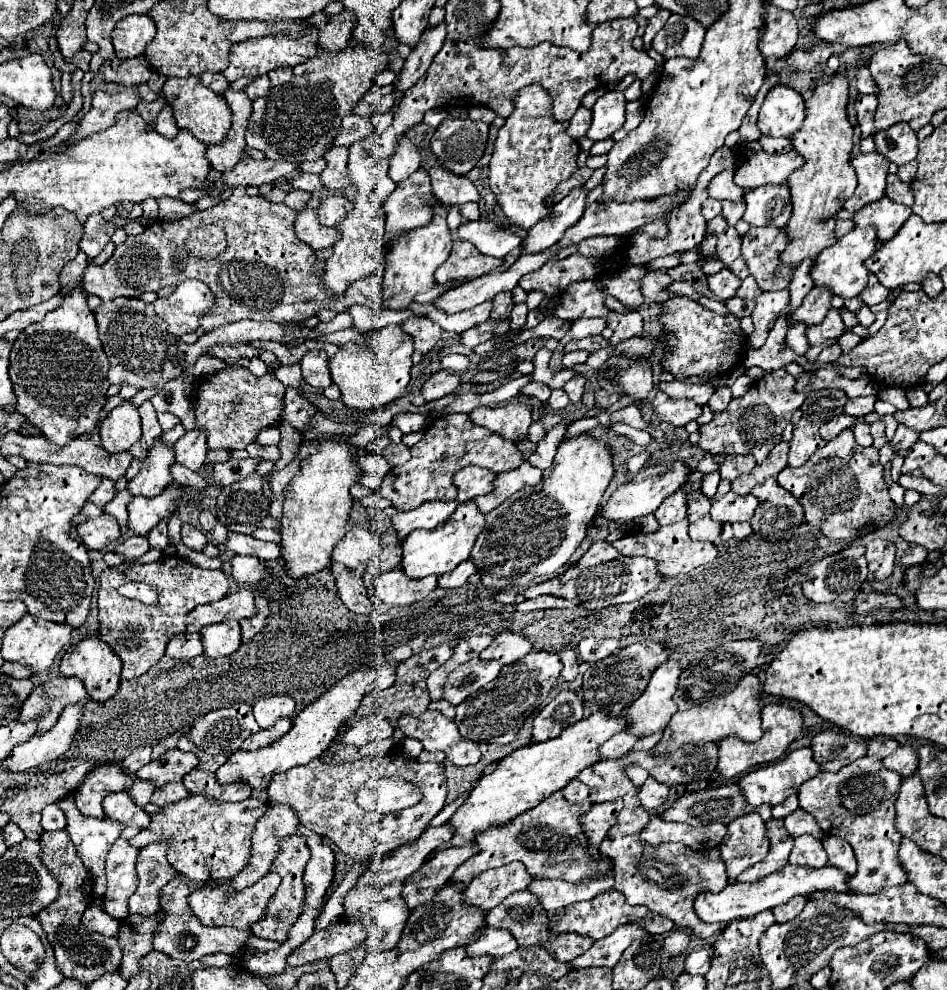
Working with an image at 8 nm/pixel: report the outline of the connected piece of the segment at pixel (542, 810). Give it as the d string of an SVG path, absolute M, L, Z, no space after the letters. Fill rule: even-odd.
M555 792L547 800L543 800L539 806L531 808L529 812L523 812L519 820L513 820L511 824L507 824L509 828L491 828L491 832L481 832L475 840L479 844L479 854L467 860L457 872L453 872L449 886L465 886L481 872L499 868L513 860L523 862L527 872L533 878L555 878L555 880L565 880L573 884L609 874L613 868L613 862L609 858L607 860L589 858L587 836L581 834L575 844L575 837L582 833L579 816L589 806L591 806L591 800L585 800L583 804L567 804L561 792Z

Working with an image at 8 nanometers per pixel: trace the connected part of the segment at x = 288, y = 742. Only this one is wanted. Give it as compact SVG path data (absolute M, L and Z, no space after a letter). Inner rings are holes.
M377 656L369 668L359 668L351 672L351 676L345 676L341 684L335 684L325 694L321 694L319 700L311 702L293 720L293 728L281 740L275 740L273 744L253 750L253 752L241 752L241 750L233 752L225 764L215 772L217 780L221 784L241 780L241 782L247 782L251 788L267 788L275 774L287 772L295 766L309 764L311 760L319 758L329 748L331 740L339 732L339 726L355 714L355 710L361 704L361 698L369 692L385 690L393 682L395 682L395 664L385 660L385 656Z

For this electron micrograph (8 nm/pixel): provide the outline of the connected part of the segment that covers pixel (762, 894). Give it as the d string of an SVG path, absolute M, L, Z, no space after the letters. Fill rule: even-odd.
M785 864L781 870L765 876L763 880L754 883L735 882L735 884L727 884L721 892L699 892L693 900L693 910L695 914L709 924L721 924L721 922L731 922L735 918L751 918L757 912L763 910L771 910L783 902L787 902L789 898L801 894L807 896L809 892L815 890L835 890L835 892L847 892L847 874L839 872L833 866L825 866L825 868L807 868L807 866L793 866L793 864Z

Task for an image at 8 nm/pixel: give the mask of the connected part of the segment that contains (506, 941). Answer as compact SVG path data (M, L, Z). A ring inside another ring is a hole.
M487 926L483 936L479 936L479 940L475 940L475 944L471 944L467 948L469 956L481 956L481 954L489 954L493 958L505 956L513 950L517 950L517 940L513 938L511 932L507 930L499 930L499 928L491 928Z

